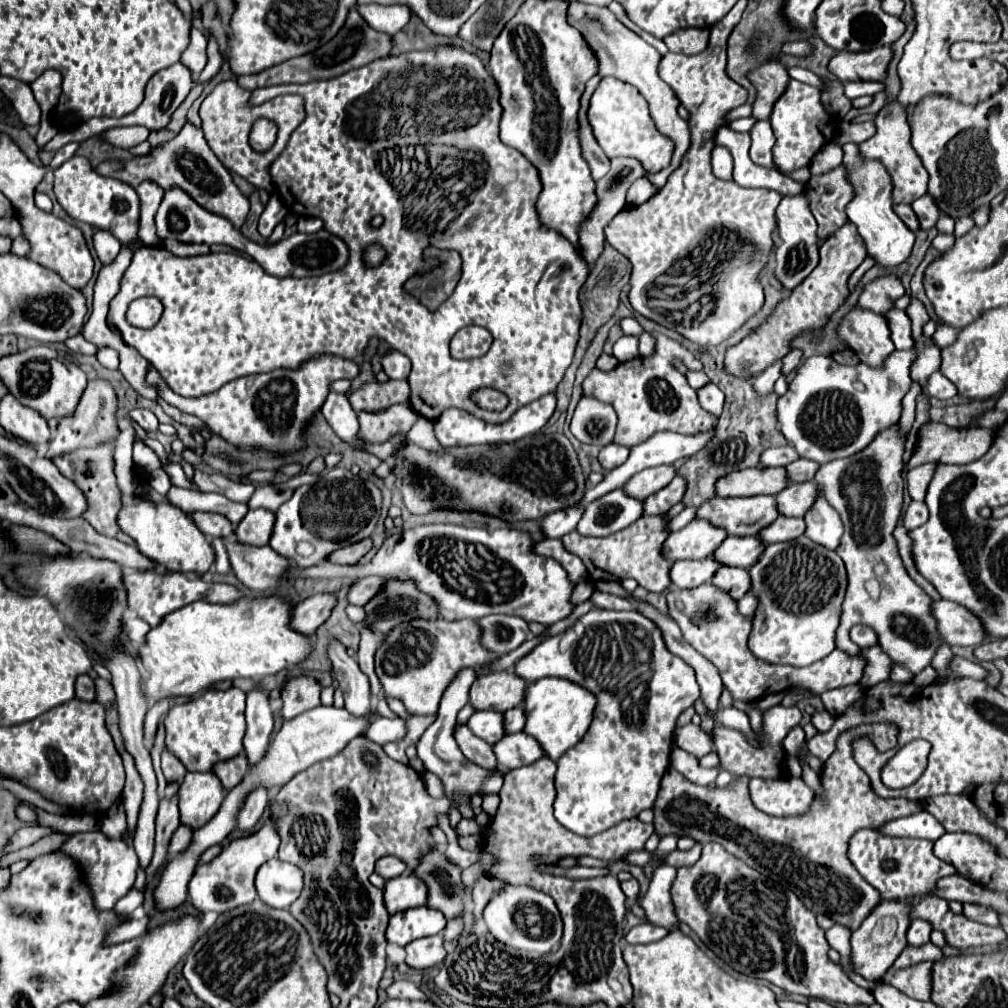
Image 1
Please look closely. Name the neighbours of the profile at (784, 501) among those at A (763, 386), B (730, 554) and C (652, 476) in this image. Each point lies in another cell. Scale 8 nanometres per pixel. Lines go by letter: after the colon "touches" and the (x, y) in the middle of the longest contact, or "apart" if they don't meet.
A: apart
B: apart
C: apart

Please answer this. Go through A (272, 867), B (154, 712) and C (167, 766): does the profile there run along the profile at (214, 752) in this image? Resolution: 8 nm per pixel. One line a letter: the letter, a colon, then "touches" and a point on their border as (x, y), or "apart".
A: apart
B: touches (167, 711)
C: touches (177, 758)

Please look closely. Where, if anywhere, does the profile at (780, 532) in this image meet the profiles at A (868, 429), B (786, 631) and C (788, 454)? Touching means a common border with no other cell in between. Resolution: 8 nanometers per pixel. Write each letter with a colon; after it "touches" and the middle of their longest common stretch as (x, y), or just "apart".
A: apart
B: touches (784, 541)
C: apart

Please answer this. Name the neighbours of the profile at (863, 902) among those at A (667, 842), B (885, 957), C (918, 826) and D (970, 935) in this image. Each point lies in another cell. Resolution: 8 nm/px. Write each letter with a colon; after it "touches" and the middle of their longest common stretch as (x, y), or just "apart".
A: touches (672, 833)
B: touches (866, 916)
C: touches (900, 816)
D: touches (855, 867)

